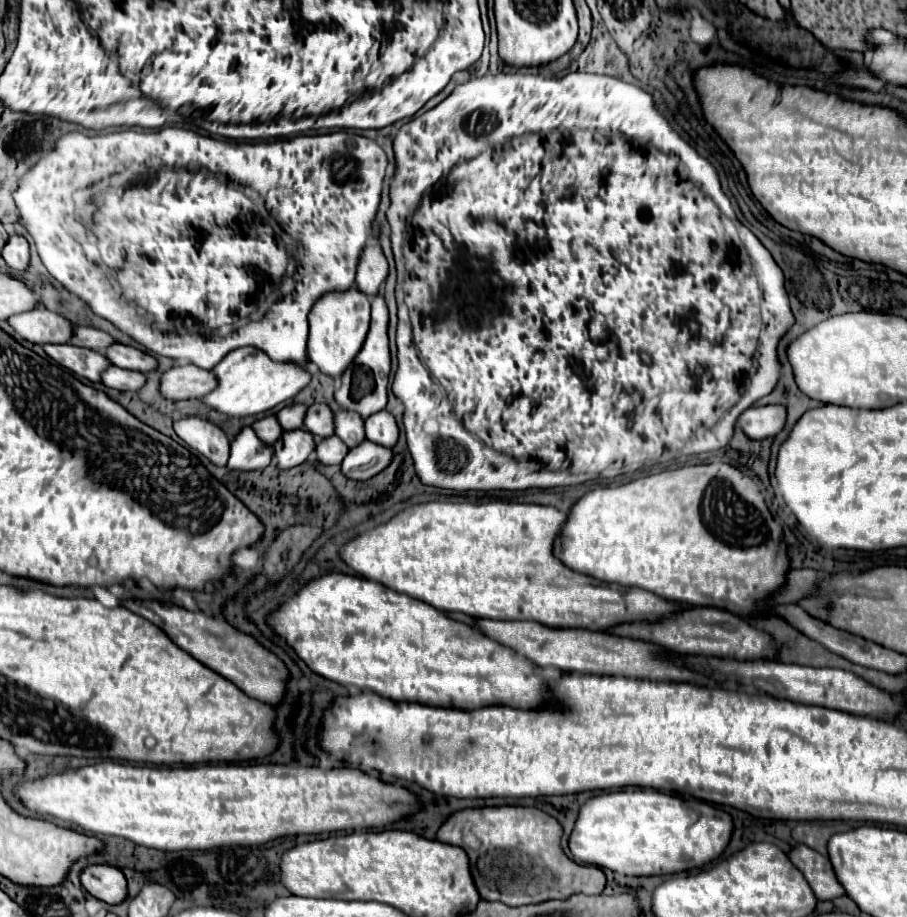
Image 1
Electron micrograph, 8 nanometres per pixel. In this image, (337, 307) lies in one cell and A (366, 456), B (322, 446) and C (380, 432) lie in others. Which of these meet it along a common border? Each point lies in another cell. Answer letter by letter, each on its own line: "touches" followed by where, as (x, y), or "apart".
A: apart
B: apart
C: apart

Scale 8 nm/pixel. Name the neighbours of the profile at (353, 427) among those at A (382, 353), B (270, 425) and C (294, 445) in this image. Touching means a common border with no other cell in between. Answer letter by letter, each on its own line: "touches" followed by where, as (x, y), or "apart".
A: touches (354, 412)
B: apart
C: apart

